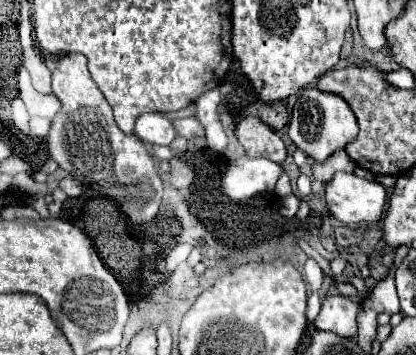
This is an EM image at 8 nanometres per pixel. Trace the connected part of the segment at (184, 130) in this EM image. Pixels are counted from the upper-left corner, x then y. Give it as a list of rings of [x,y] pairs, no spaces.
[[[183,118],[183,120],[175,120],[175,130],[179,136],[189,138],[197,138],[197,136],[205,136],[205,128],[199,126],[199,120],[191,118]]]

